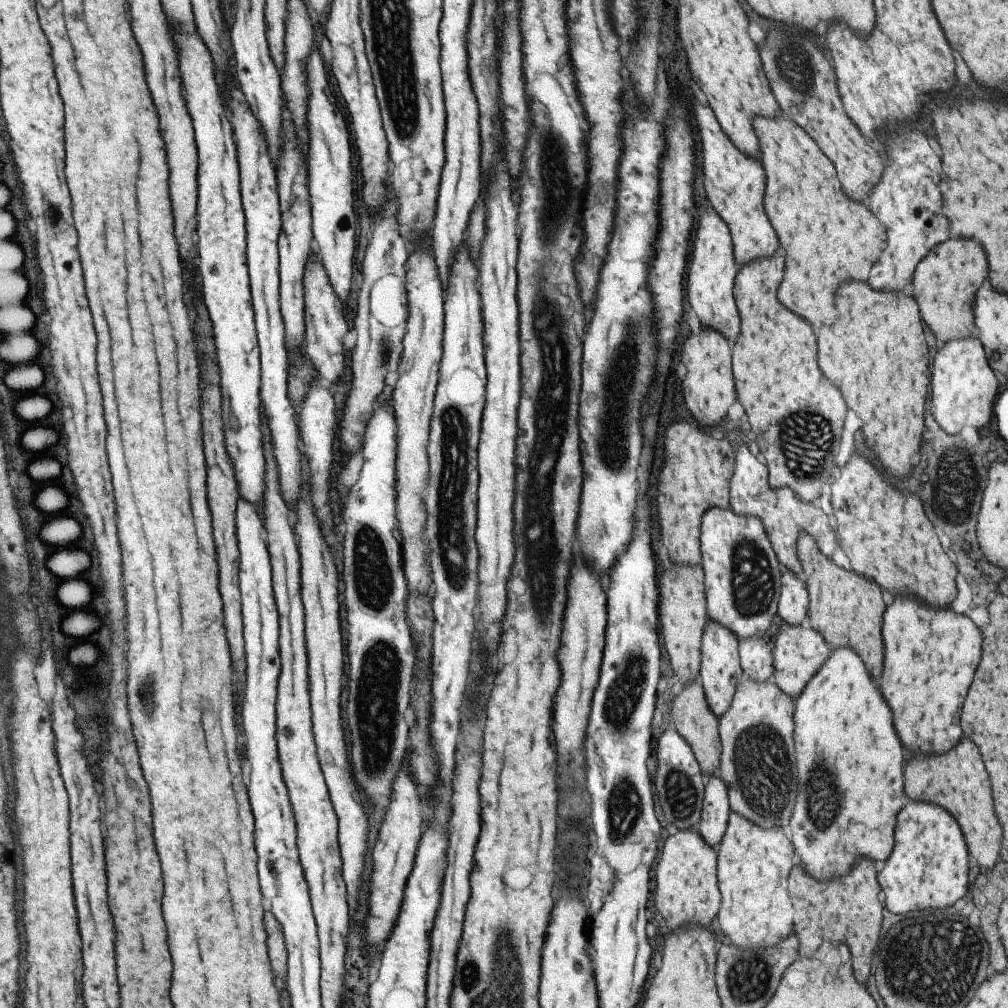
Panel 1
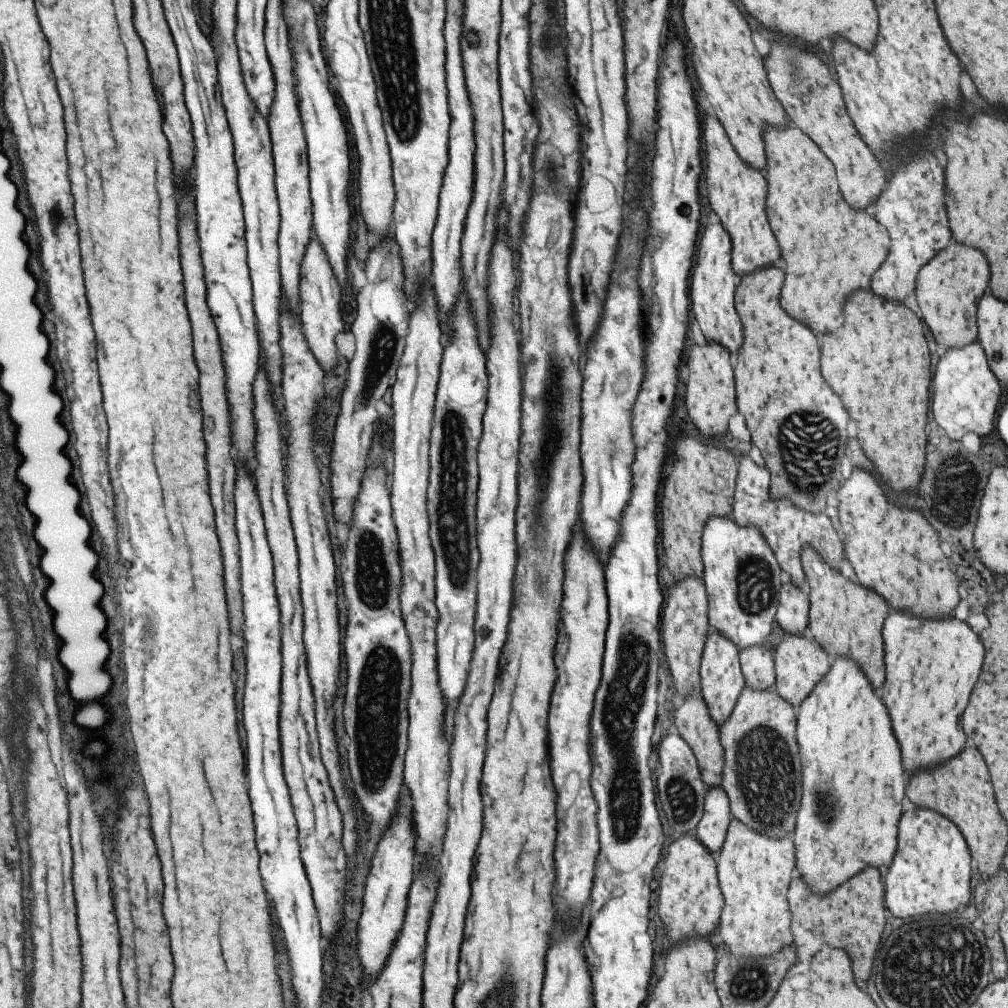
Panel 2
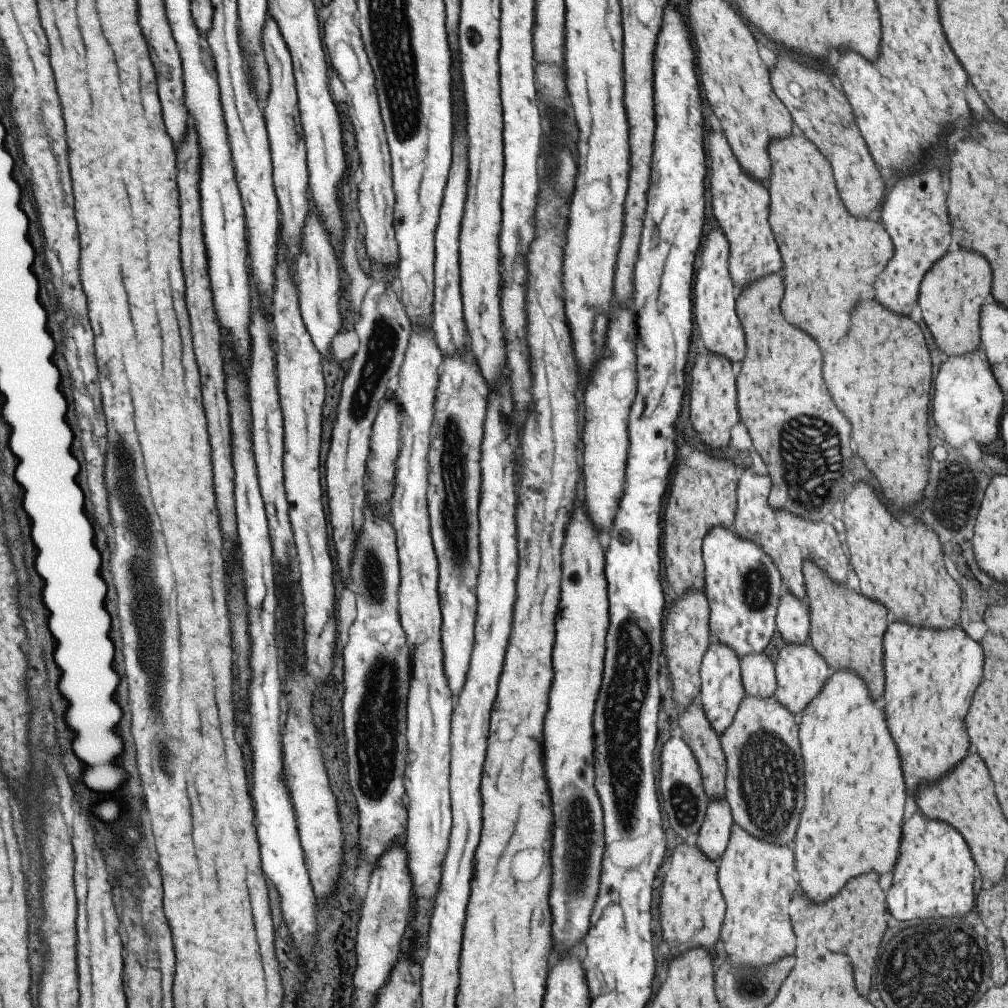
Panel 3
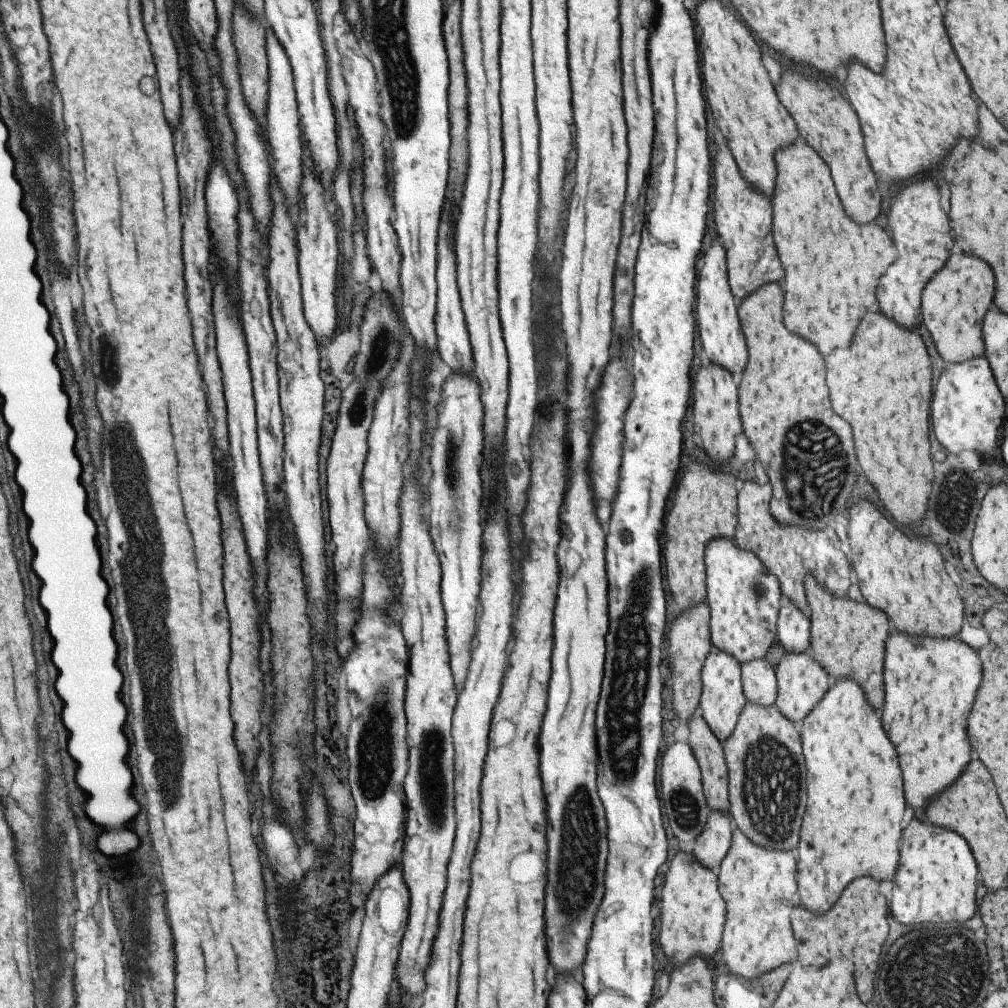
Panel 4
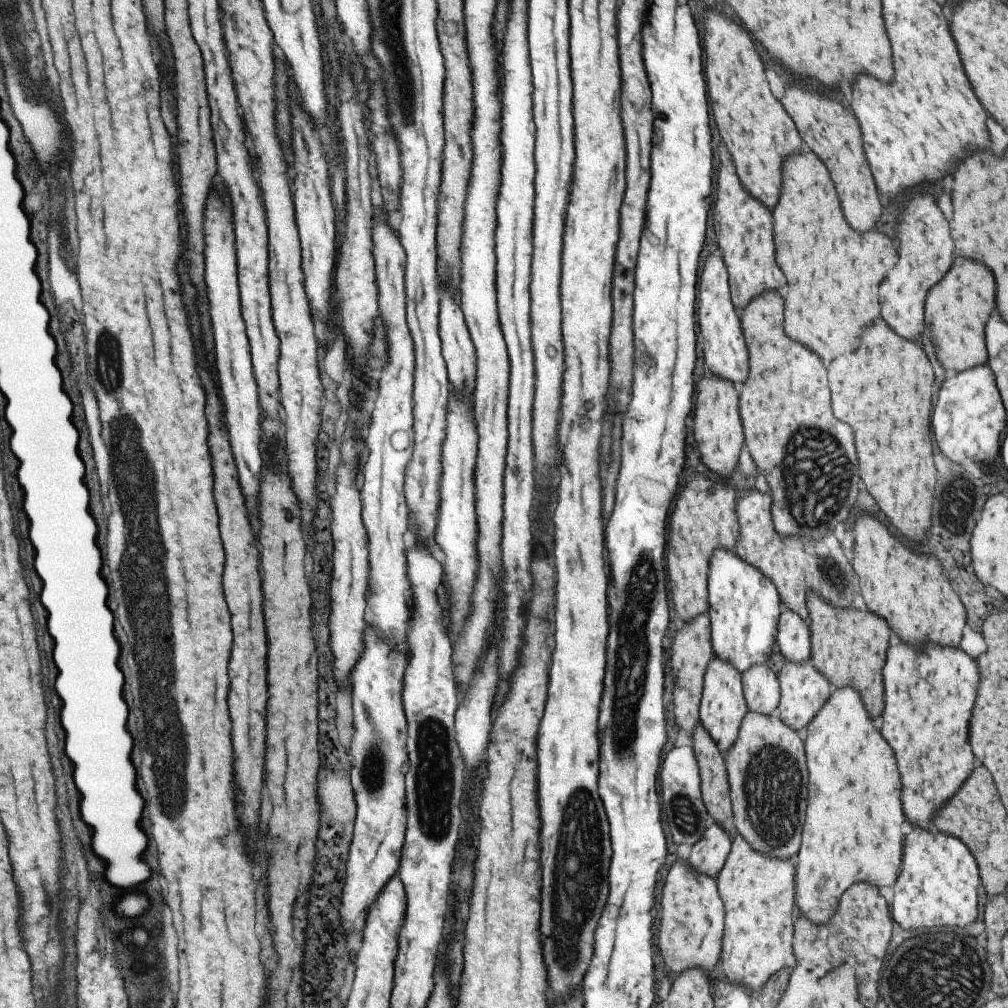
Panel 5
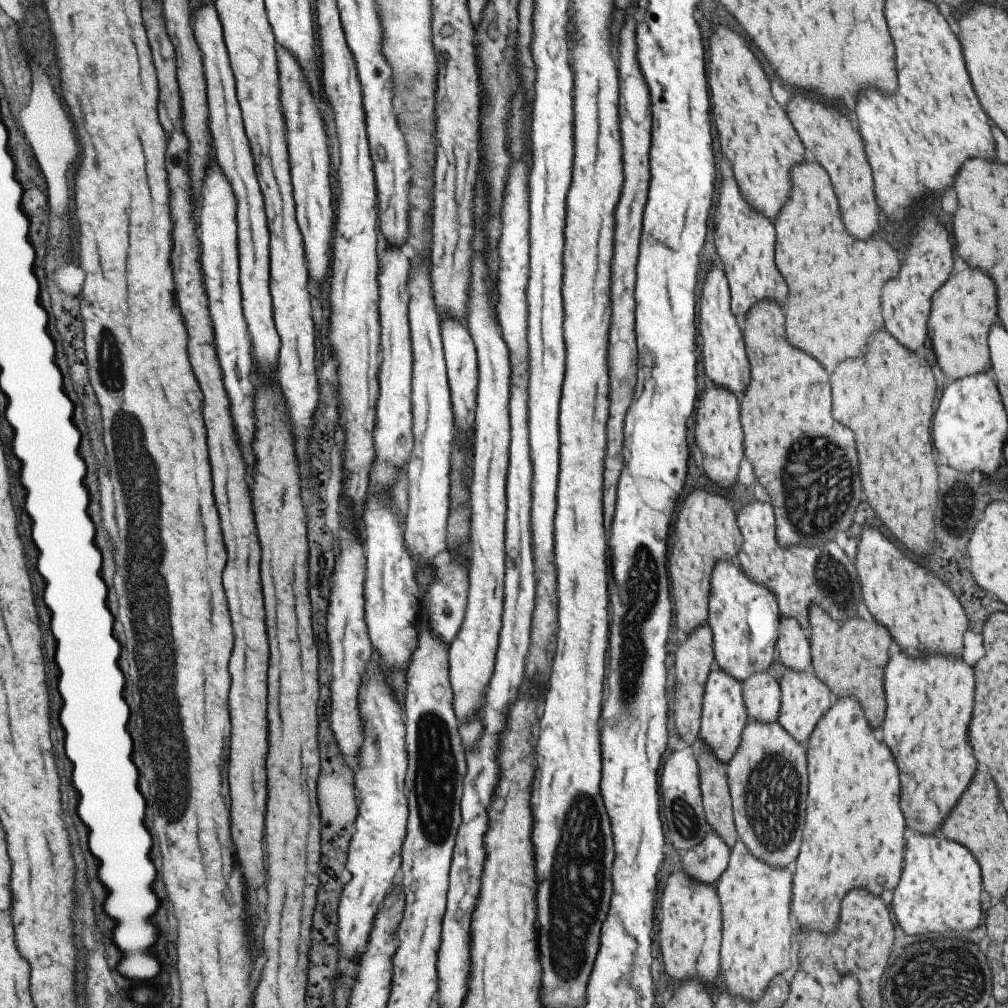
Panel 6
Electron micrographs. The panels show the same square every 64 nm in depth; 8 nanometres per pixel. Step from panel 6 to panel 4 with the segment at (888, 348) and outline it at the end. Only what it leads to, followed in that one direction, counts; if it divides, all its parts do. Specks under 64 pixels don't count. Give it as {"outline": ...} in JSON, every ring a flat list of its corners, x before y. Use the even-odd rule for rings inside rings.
{"outline":[[869,312,857,324,853,342,847,354,833,350,825,358,827,366,827,388,833,412,849,422,853,430,853,444,857,464,865,478,875,486,877,496,885,510,902,526,912,526,923,518,927,506,927,494,931,490,931,458,929,458,929,398,931,389,931,363,925,346,917,332,901,330,893,320,881,312]]}

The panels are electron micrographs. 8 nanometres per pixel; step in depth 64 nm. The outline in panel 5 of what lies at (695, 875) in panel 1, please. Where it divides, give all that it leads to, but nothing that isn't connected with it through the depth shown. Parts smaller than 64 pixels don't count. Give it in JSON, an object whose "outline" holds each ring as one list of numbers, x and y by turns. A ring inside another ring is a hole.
{"outline":[[677,860,668,870,661,888,661,918,659,918,659,952,665,964,676,974,691,966,703,968,705,974,716,965,723,934,723,903,714,878,697,874,685,861]]}

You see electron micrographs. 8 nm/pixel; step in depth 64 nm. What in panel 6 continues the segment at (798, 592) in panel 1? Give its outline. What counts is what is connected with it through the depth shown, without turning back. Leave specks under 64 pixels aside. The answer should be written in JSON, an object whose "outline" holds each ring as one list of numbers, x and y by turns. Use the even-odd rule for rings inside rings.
{"outline":[[780,619,778,630,775,648,783,666,795,672,809,668,811,662,809,639,797,620]]}

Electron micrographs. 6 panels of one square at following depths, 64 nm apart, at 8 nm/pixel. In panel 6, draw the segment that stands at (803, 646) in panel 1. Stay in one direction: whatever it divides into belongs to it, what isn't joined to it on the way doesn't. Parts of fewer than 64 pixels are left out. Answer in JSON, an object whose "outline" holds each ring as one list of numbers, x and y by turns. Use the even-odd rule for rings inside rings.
{"outline":[[810,668,795,672,795,670,785,670,779,681,780,688,780,707,777,722,795,742,805,746,809,734,817,726,819,718,829,710,832,703,831,692,825,684,815,678]]}

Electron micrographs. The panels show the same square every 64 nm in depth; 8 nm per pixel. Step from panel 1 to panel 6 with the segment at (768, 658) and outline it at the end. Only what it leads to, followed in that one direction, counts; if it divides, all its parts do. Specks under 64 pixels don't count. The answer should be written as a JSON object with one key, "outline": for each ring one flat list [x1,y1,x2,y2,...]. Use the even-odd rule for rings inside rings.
{"outline":[[765,671,745,678,741,686,748,720,761,722,761,724,777,722,780,688,775,678]]}

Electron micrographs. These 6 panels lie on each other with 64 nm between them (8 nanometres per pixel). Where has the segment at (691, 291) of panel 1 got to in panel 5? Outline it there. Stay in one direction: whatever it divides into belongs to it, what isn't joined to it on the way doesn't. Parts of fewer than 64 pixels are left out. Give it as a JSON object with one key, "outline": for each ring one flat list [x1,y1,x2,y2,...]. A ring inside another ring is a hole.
{"outline":[[707,256,705,262,703,262,703,268,701,268,701,274,699,274,699,284,697,284,697,334,700,340,703,340,701,344,701,350,703,351,704,363,707,368,711,370,712,374,717,374,721,378,727,378,731,382,743,382,745,376,747,376,747,348,745,348,745,342,743,342,742,331,740,330,740,318,736,308,731,303,731,295,728,287,728,276,725,270,725,265,721,258,715,258,715,256]]}

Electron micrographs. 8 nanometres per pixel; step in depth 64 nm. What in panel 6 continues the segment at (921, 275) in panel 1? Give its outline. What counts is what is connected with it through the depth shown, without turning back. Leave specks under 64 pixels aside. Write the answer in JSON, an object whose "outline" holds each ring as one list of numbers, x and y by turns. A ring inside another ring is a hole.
{"outline":[[965,268,955,276,949,276,947,282,933,292,929,306,927,336,931,338,931,348,943,376,959,380,990,372,987,334,995,318,995,288,991,278,977,268]]}

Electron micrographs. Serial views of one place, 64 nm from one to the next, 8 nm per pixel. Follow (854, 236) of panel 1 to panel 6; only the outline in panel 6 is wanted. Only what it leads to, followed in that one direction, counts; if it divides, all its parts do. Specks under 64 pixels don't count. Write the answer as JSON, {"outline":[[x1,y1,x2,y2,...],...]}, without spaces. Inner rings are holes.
{"outline":[[803,162,793,166,791,172,791,194,785,206,779,210,777,218,773,220,775,226,775,266,787,282,787,296,785,296,785,338,789,344,801,348,831,372,839,360,863,356,867,338,877,332,881,322,881,308,879,308,879,290,889,278,893,280,899,270,897,250,885,240,867,238,857,242,849,238,839,218,837,197,834,196,831,181,825,170,811,162]]}

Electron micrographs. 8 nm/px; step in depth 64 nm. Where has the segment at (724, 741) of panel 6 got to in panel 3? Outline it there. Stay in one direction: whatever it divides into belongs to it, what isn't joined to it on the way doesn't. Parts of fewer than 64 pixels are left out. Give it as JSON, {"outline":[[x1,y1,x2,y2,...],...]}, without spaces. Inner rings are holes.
{"outline":[[710,640,700,662,699,674,700,691,697,702,713,732,719,736,733,722,733,716,745,695,740,677,740,662,731,648,719,644,717,640]]}

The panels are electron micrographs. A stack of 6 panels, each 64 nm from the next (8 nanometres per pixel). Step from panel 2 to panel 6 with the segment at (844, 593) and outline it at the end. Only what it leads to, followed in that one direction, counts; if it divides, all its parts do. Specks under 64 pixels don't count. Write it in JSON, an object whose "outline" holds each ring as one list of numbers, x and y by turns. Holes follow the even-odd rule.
{"outline":[[809,606,807,635,811,660,809,668,815,678,819,678,819,682,829,688,832,699,853,698,861,706,861,710,865,714,865,720,871,724,871,728,875,728,883,720,883,710,885,710,885,702,883,702,883,666,889,658,887,648,889,648,889,642,891,642,887,630,875,621,865,622,865,620,858,617,849,618,845,622,835,622,819,606]]}

